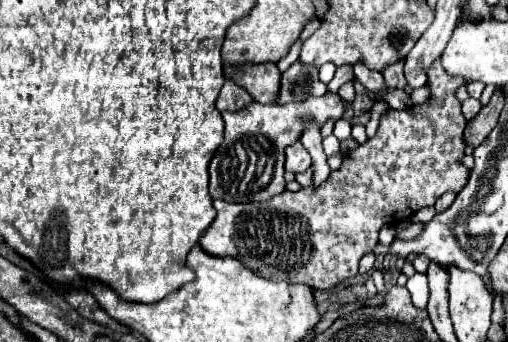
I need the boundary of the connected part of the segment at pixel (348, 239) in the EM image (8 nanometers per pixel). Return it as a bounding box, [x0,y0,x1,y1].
[200,58,468,290]

